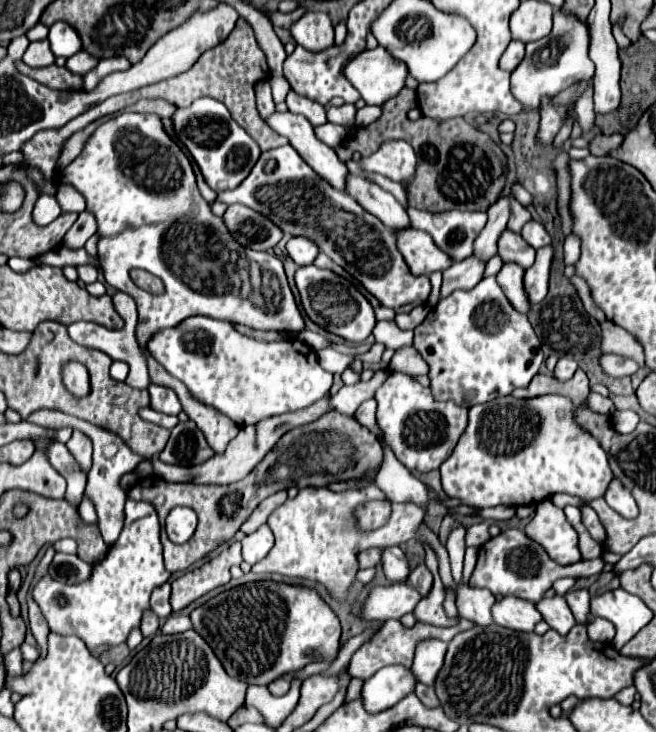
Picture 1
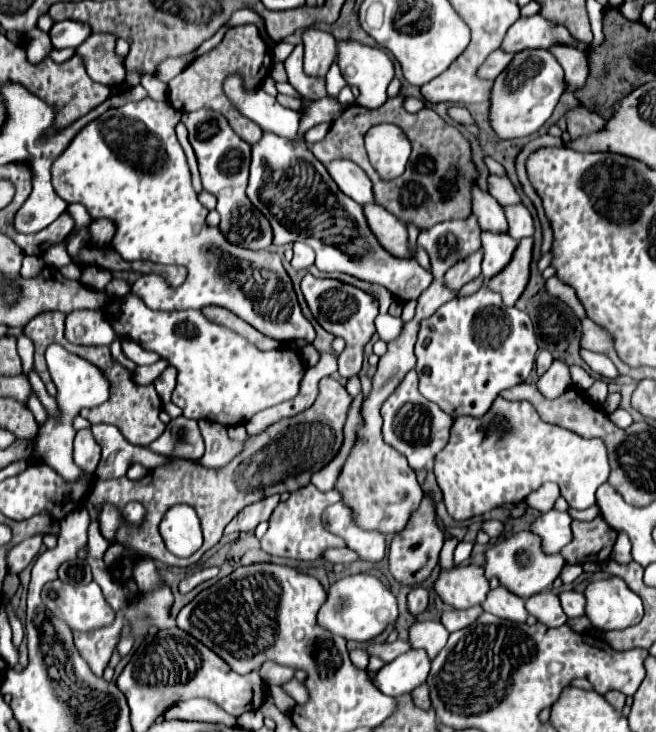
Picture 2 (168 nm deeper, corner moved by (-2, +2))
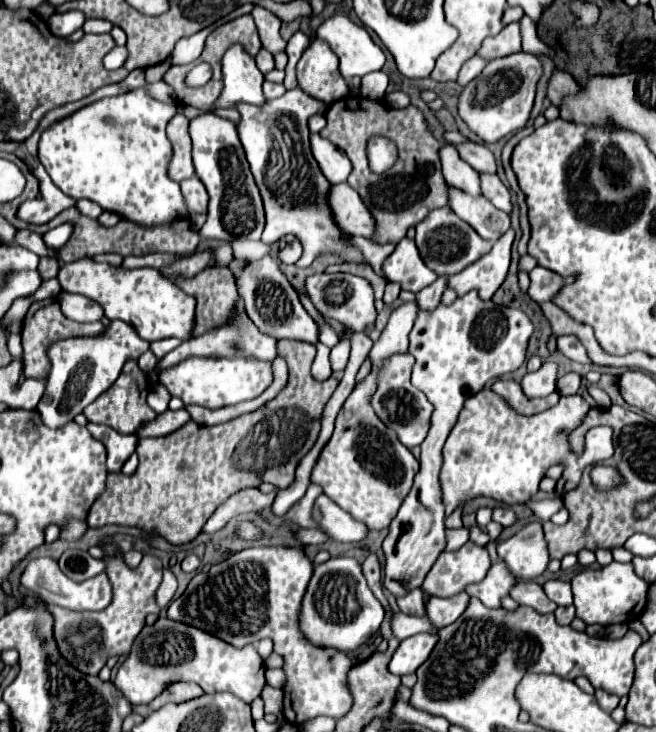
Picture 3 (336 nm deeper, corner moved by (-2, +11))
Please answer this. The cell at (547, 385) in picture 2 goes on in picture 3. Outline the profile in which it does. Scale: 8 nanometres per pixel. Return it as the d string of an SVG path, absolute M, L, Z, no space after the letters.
M544 362L540 370L530 372L522 378L522 388L528 396L548 396L556 392L556 380L558 380L558 364L556 362Z

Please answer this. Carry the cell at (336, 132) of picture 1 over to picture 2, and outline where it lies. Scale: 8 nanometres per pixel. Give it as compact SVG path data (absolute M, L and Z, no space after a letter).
M320 123L320 125L316 125L316 127L312 127L304 137L306 137L306 141L308 141L308 145L314 145L314 143L318 143L318 141L322 141L324 137L326 137L326 133L330 131L330 123Z

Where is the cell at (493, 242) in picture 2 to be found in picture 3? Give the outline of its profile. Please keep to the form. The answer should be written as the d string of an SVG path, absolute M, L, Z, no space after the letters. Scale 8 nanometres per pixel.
M450 188L450 208L462 218L466 220L480 236L484 236L486 240L492 240L496 242L508 228L510 228L510 216L506 212L500 212L498 208L494 208L484 196L470 196L462 190L456 190L456 188Z

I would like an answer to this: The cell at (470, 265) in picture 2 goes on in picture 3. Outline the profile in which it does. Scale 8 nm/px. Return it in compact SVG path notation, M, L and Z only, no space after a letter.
M438 276L436 282L426 286L424 290L420 290L420 294L416 294L416 300L420 300L420 310L436 308L436 304L440 304L440 298L446 288L448 288L448 276Z

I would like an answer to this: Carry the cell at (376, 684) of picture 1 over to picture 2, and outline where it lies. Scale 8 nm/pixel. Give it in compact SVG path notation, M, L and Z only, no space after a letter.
M410 649L410 653L402 653L378 671L376 685L384 695L398 697L422 685L428 677L428 671L430 659L426 657L424 649Z

